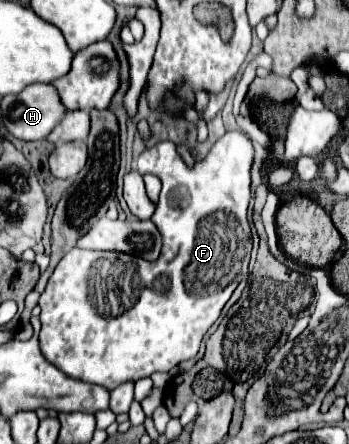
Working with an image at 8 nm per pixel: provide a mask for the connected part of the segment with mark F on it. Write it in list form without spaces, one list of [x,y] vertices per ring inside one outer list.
[[[228,131],[212,145],[208,155],[192,167],[184,163],[172,141],[160,141],[152,149],[142,151],[136,162],[140,175],[152,173],[162,181],[160,201],[152,215],[152,223],[162,235],[162,253],[156,261],[144,261],[118,251],[68,251],[40,295],[42,355],[68,377],[102,385],[108,391],[130,379],[170,371],[178,363],[196,357],[204,333],[220,317],[238,281],[248,277],[252,237],[246,213],[252,197],[252,157],[252,143],[240,131]]]

